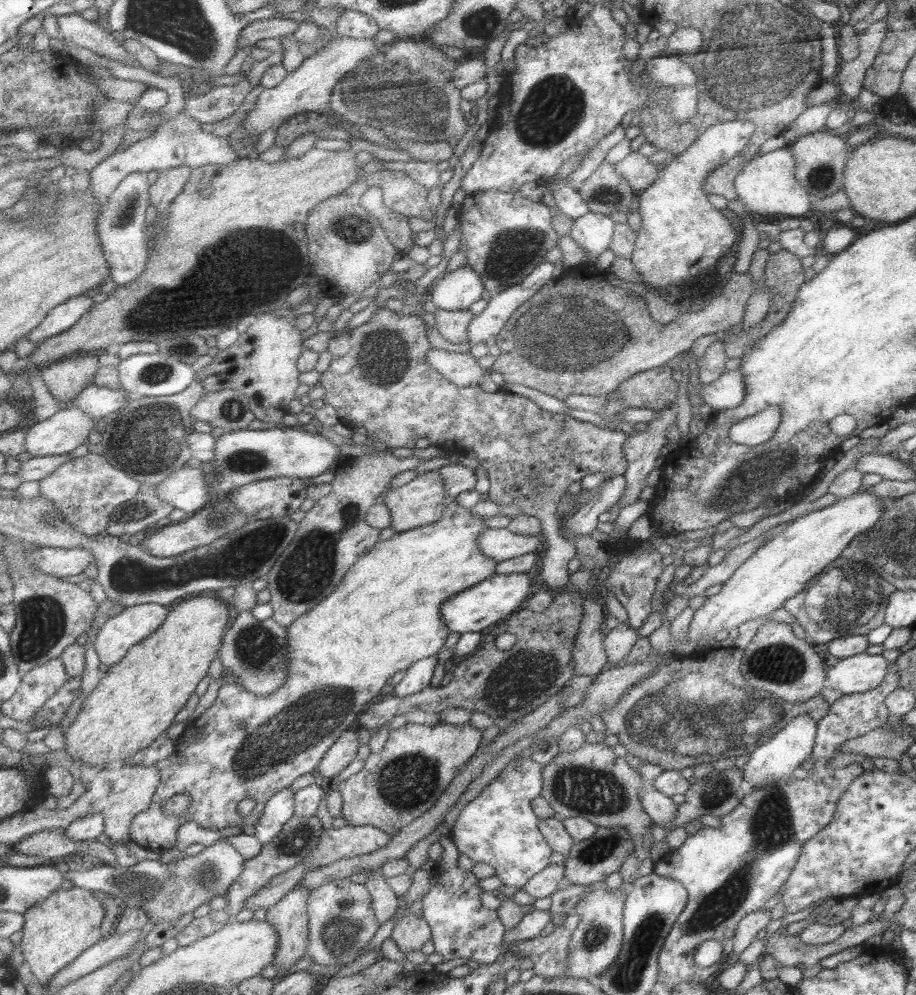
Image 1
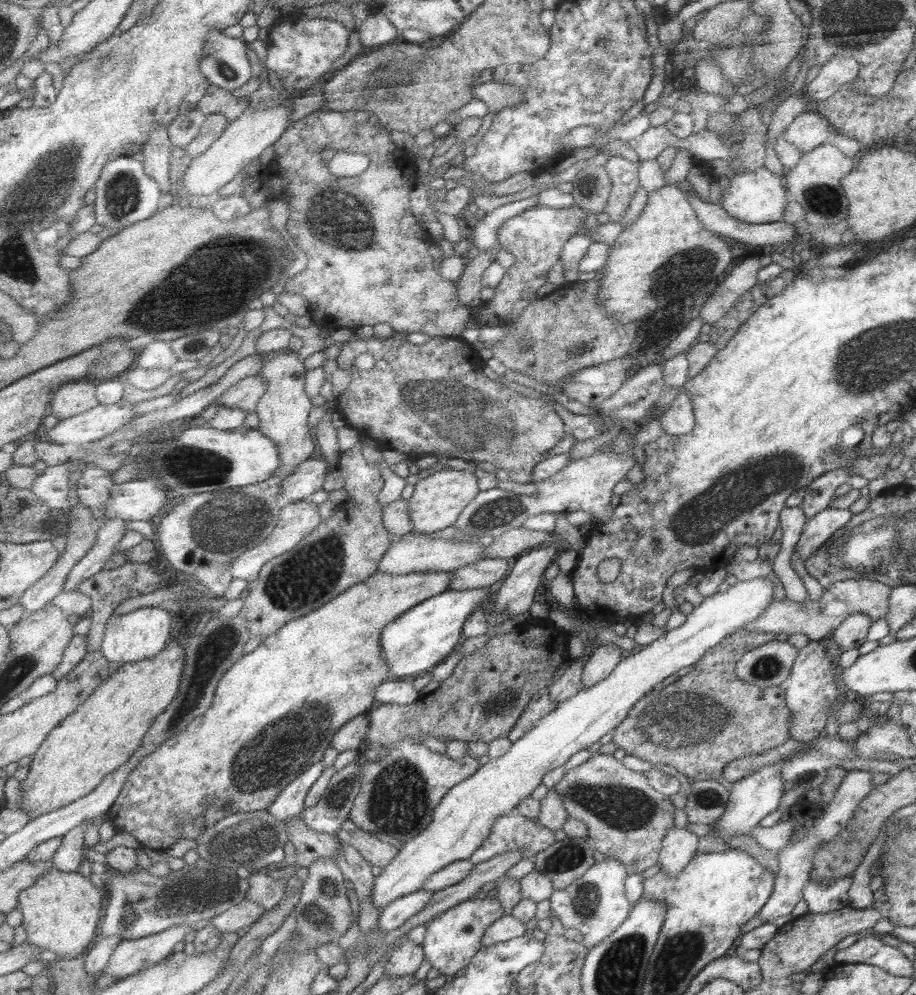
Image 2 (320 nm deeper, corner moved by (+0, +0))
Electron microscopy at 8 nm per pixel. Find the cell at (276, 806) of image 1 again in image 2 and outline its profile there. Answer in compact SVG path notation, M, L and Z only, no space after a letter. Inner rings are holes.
M321 759L314 762L305 772L298 774L285 788L282 788L279 794L276 794L265 812L282 823L301 814L305 795L309 787L319 778L323 769Z

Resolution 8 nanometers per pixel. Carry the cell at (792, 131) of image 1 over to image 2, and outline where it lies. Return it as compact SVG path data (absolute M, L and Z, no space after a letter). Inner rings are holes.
M804 110L788 124L783 133L783 141L802 155L826 143L831 132L831 126L824 117Z

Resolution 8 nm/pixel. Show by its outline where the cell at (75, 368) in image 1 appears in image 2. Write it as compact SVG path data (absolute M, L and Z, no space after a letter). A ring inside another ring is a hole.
M72 381L56 392L50 413L61 421L85 413L100 405L97 397L98 383L95 381Z

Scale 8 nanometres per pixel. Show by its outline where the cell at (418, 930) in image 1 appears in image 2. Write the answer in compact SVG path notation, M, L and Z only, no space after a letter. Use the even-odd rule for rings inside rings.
M406 939L385 962L384 974L389 978L407 976L408 974L412 975L424 958L421 946Z

